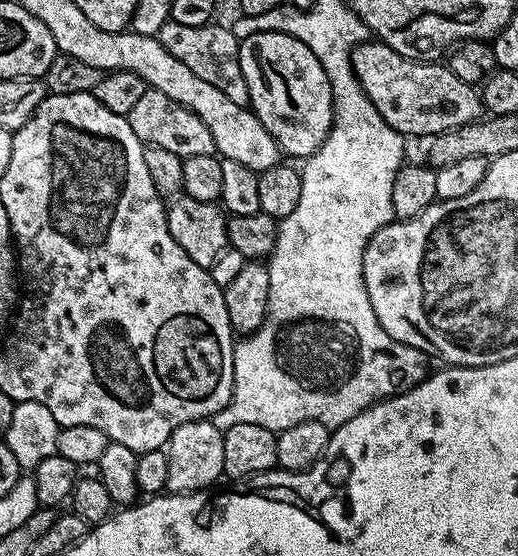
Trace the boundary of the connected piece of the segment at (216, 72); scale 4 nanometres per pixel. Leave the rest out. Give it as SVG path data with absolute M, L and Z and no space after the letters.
M169 19L160 27L157 38L164 50L168 50L168 54L180 58L180 62L184 62L184 66L188 66L188 70L192 70L199 78L204 78L204 82L228 94L232 102L249 105L248 82L244 82L244 74L240 70L239 37L221 28L218 22L204 26L180 26L180 22Z

